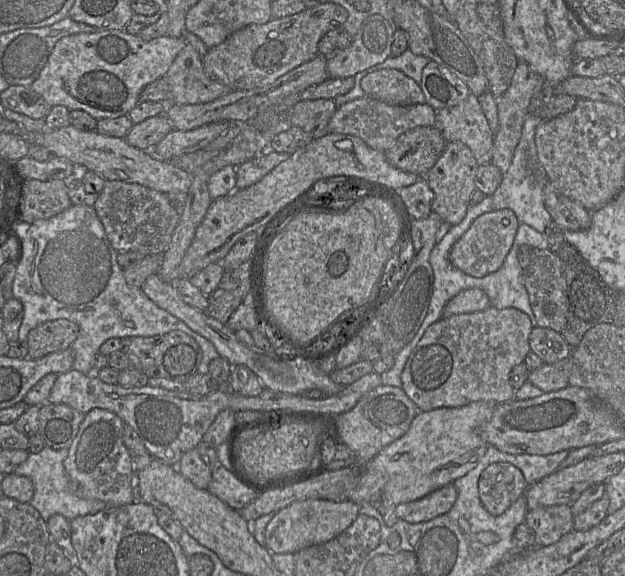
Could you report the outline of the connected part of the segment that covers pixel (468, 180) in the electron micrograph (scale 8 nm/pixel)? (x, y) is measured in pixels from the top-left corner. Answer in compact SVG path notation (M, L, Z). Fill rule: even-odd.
M447 142L436 164L429 170L425 179L433 191L431 209L443 222L451 226L460 223L466 215L473 192L476 190L475 177L478 163L472 151L462 142Z

